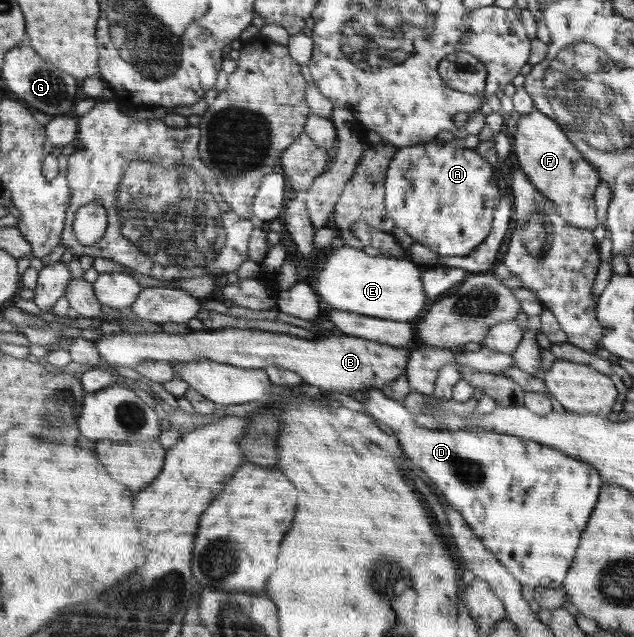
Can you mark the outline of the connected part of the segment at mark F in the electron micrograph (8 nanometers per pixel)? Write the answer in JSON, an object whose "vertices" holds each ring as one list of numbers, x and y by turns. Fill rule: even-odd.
{"vertices":[[533,109,530,113,522,114,515,126,517,130,515,138,517,139,512,144,512,151,516,163,520,165,520,170,538,191,541,191,547,199,554,203,560,217,564,218,566,222,579,228,594,230,599,224,599,221,596,220,595,191,596,187,603,183,596,169,574,149,574,145,564,135,562,127,558,125,558,121,554,123,552,118,544,112]]}

